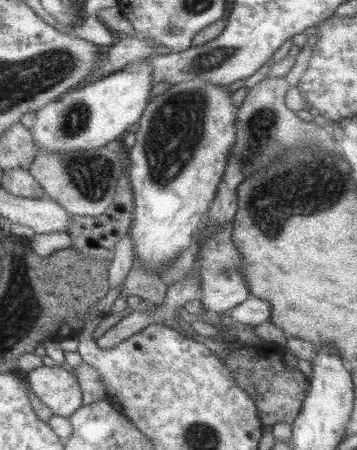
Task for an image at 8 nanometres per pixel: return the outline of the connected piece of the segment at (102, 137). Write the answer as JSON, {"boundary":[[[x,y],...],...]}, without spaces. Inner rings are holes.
{"boundary":[[[143,59],[139,62],[125,65],[121,70],[118,70],[117,72],[112,72],[111,74],[104,75],[104,77],[98,81],[94,81],[93,83],[87,82],[82,86],[71,89],[70,92],[66,92],[60,95],[60,98],[58,100],[46,104],[40,111],[37,112],[37,118],[34,122],[34,127],[30,129],[35,141],[35,146],[38,150],[42,148],[43,150],[49,152],[58,153],[74,150],[96,149],[105,146],[107,143],[110,143],[110,141],[117,140],[120,136],[128,133],[128,127],[130,127],[130,125],[134,125],[134,123],[138,123],[140,121],[141,115],[144,113],[144,110],[148,105],[149,98],[151,97],[150,91],[152,91],[153,84],[153,77],[151,76],[151,65],[149,64],[149,61],[147,59]]]}

